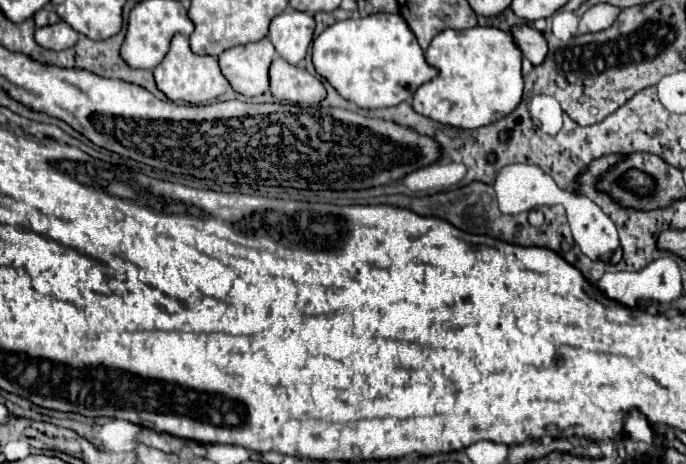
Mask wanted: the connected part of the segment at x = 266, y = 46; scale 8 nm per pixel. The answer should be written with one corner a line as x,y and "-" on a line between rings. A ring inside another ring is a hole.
270,38
234,46
218,56
222,74
228,78
232,88
244,96
258,96
270,88
268,68
276,50

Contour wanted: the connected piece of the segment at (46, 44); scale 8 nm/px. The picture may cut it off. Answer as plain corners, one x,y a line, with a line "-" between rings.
58,20
56,24
36,30
36,42
42,48
64,50
64,48
72,48
76,40
78,40
78,32
72,26
68,26
64,20

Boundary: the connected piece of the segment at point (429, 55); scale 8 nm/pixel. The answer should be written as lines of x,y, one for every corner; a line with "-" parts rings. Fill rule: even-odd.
474,26
468,30
456,30
446,28
440,32
432,44
426,50
426,60
440,70
436,78
422,84
414,94
414,110
422,116
428,116
436,122
450,124
456,128
480,128
488,126
512,112
520,100
524,90
524,78
522,78
522,50
514,42
510,32
504,32
494,26

